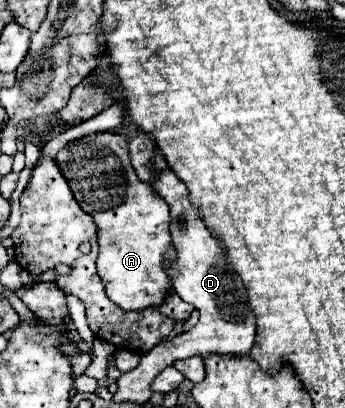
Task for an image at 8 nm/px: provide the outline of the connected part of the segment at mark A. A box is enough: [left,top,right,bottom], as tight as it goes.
[54,132,174,310]

